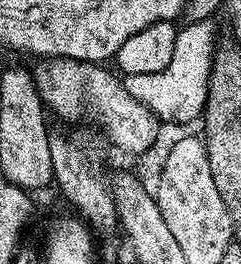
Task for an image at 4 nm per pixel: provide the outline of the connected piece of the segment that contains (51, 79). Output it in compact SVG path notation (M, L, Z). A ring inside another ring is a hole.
M63 56L42 58L35 64L38 65L33 65L32 71L36 90L43 105L51 113L56 112L60 116L78 116L83 113L106 131L107 138L120 151L131 152L134 156L148 151L157 142L160 127L158 117L148 106L144 106L136 98L132 98L132 94L128 94L125 83L113 71L110 73L106 69L109 67Z

